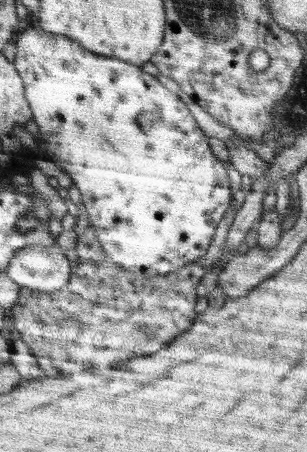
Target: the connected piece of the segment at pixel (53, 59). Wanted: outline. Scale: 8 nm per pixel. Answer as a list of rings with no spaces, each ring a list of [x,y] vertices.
[[[27,25],[22,30],[22,35],[17,42],[17,71],[24,77],[28,99],[34,110],[34,120],[40,127],[42,139],[48,144],[51,160],[62,167],[68,173],[73,184],[81,193],[82,203],[89,214],[89,225],[96,228],[96,235],[101,240],[104,251],[117,260],[117,264],[125,264],[131,272],[135,272],[135,260],[137,260],[137,276],[151,278],[151,276],[167,275],[178,268],[200,259],[212,244],[216,230],[229,206],[231,206],[231,190],[227,182],[225,166],[215,158],[209,146],[208,136],[201,130],[194,116],[189,112],[186,104],[183,104],[173,92],[151,74],[143,72],[140,66],[130,64],[128,61],[118,60],[116,57],[99,56],[89,50],[83,50],[77,42],[73,42],[68,36],[45,32],[44,28]]]

